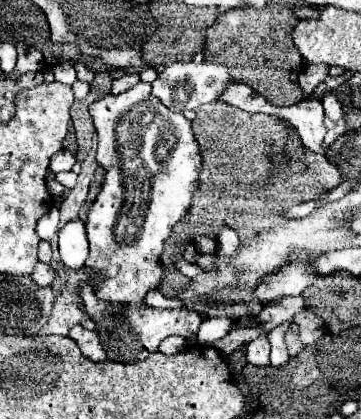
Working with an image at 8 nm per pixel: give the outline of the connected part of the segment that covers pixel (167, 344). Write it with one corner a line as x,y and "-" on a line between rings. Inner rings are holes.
167,337
161,345
159,345
159,351
165,353
165,355
173,355
173,353
179,353
185,349
185,339
183,337

